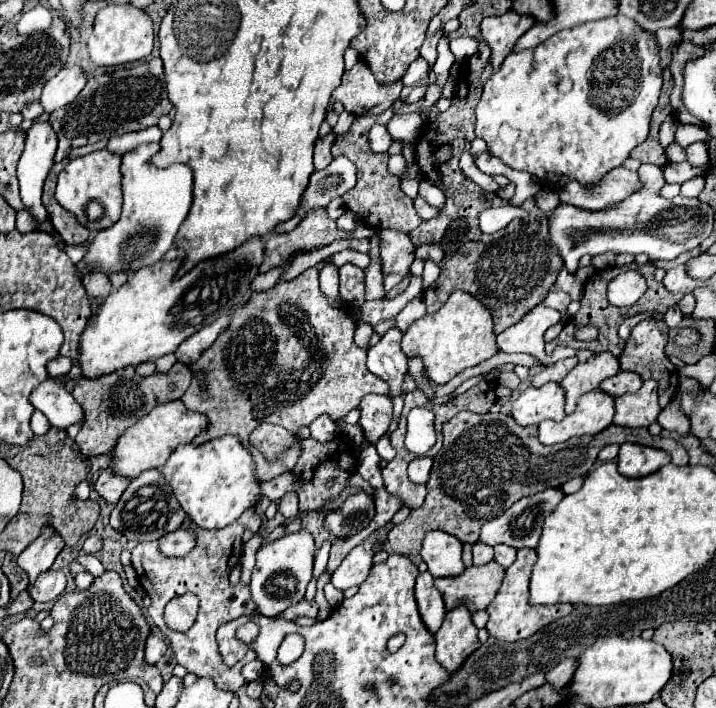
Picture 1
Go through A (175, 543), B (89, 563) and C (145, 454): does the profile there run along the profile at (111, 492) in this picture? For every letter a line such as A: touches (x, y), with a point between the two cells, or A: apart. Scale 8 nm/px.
A: apart
B: apart
C: touches (120, 474)

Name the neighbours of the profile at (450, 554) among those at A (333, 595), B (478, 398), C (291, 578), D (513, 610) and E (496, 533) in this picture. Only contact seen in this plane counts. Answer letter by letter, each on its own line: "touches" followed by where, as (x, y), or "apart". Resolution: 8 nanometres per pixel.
A: apart
B: apart
C: apart
D: apart
E: apart

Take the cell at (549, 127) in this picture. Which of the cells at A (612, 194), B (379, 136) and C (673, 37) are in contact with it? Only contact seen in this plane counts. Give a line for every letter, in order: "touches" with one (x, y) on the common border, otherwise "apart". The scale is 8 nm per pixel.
A: touches (588, 184)
B: apart
C: touches (656, 41)

